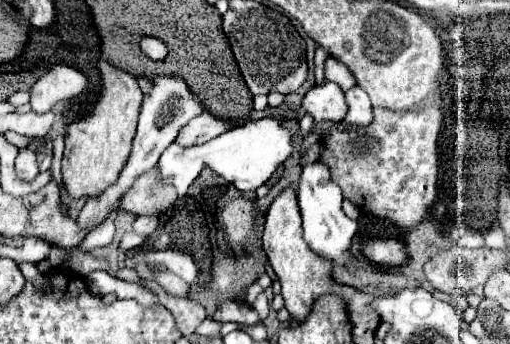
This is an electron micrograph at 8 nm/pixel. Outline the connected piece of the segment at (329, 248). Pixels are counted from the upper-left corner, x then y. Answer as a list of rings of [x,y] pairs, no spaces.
[[[321,161],[303,165],[301,173],[299,173],[299,211],[301,211],[301,219],[303,219],[303,235],[305,241],[309,243],[309,247],[313,251],[317,251],[319,255],[325,255],[327,259],[331,259],[335,265],[347,267],[347,247],[349,243],[353,243],[353,237],[357,233],[357,221],[349,219],[343,211],[341,211],[341,189],[339,185],[331,179],[329,167]]]

